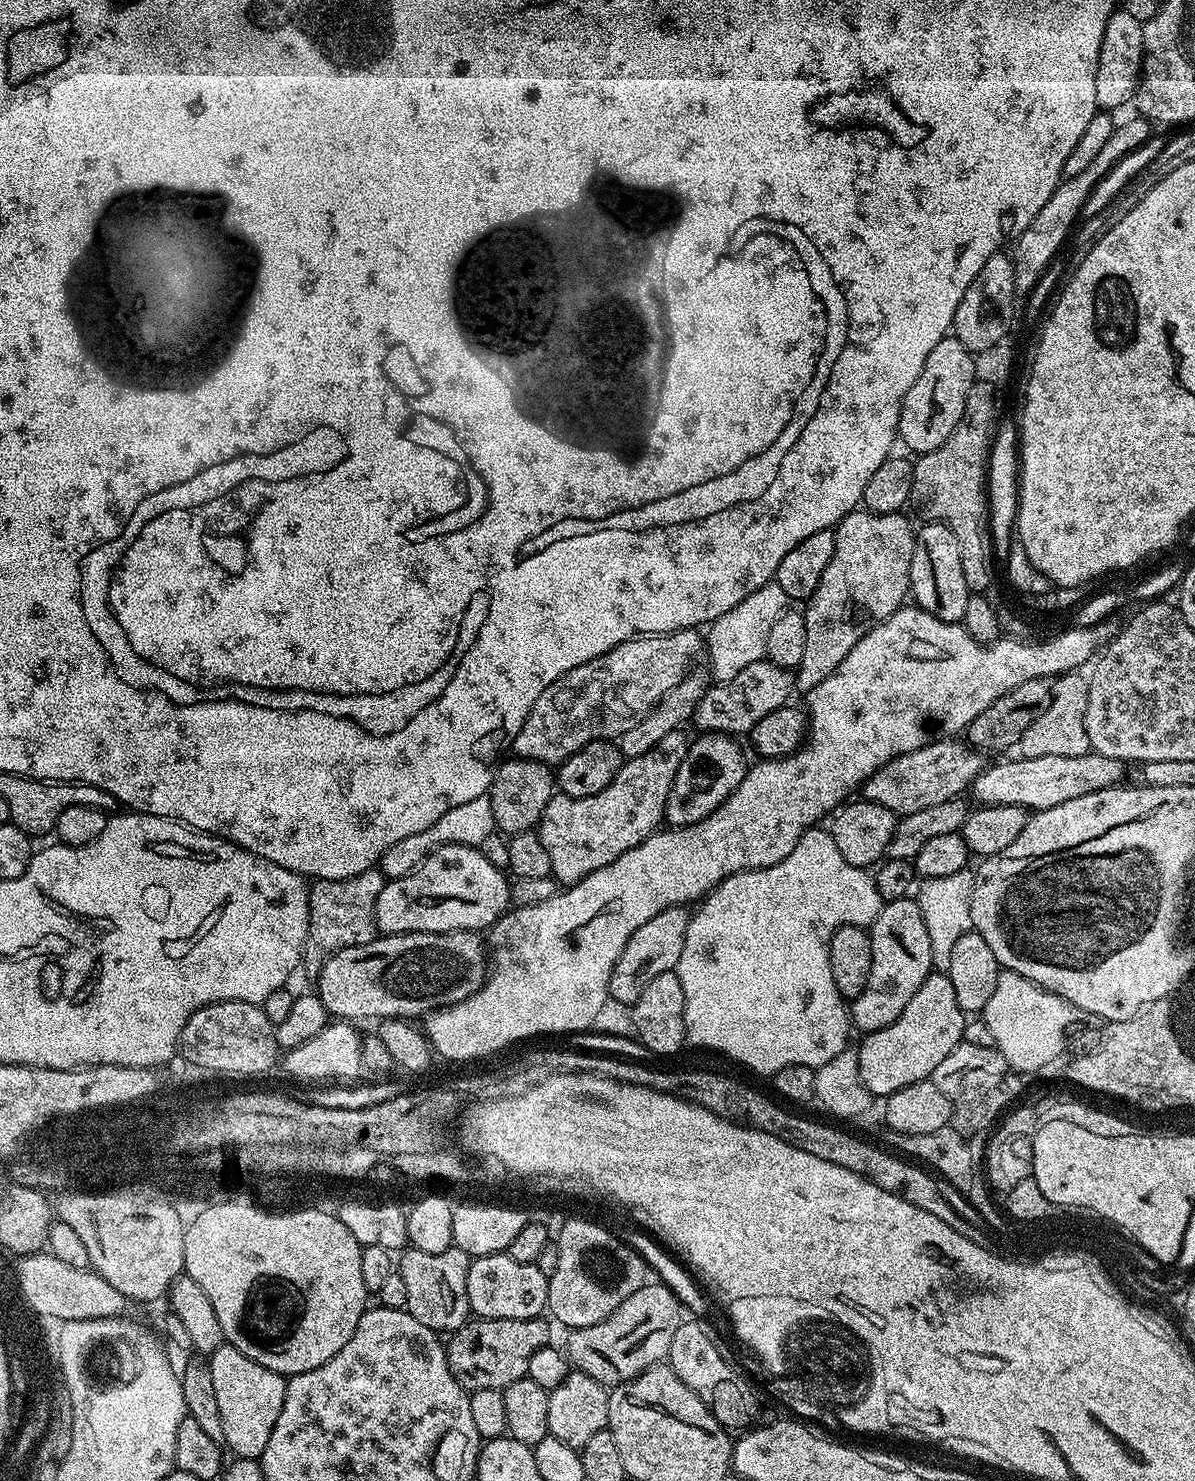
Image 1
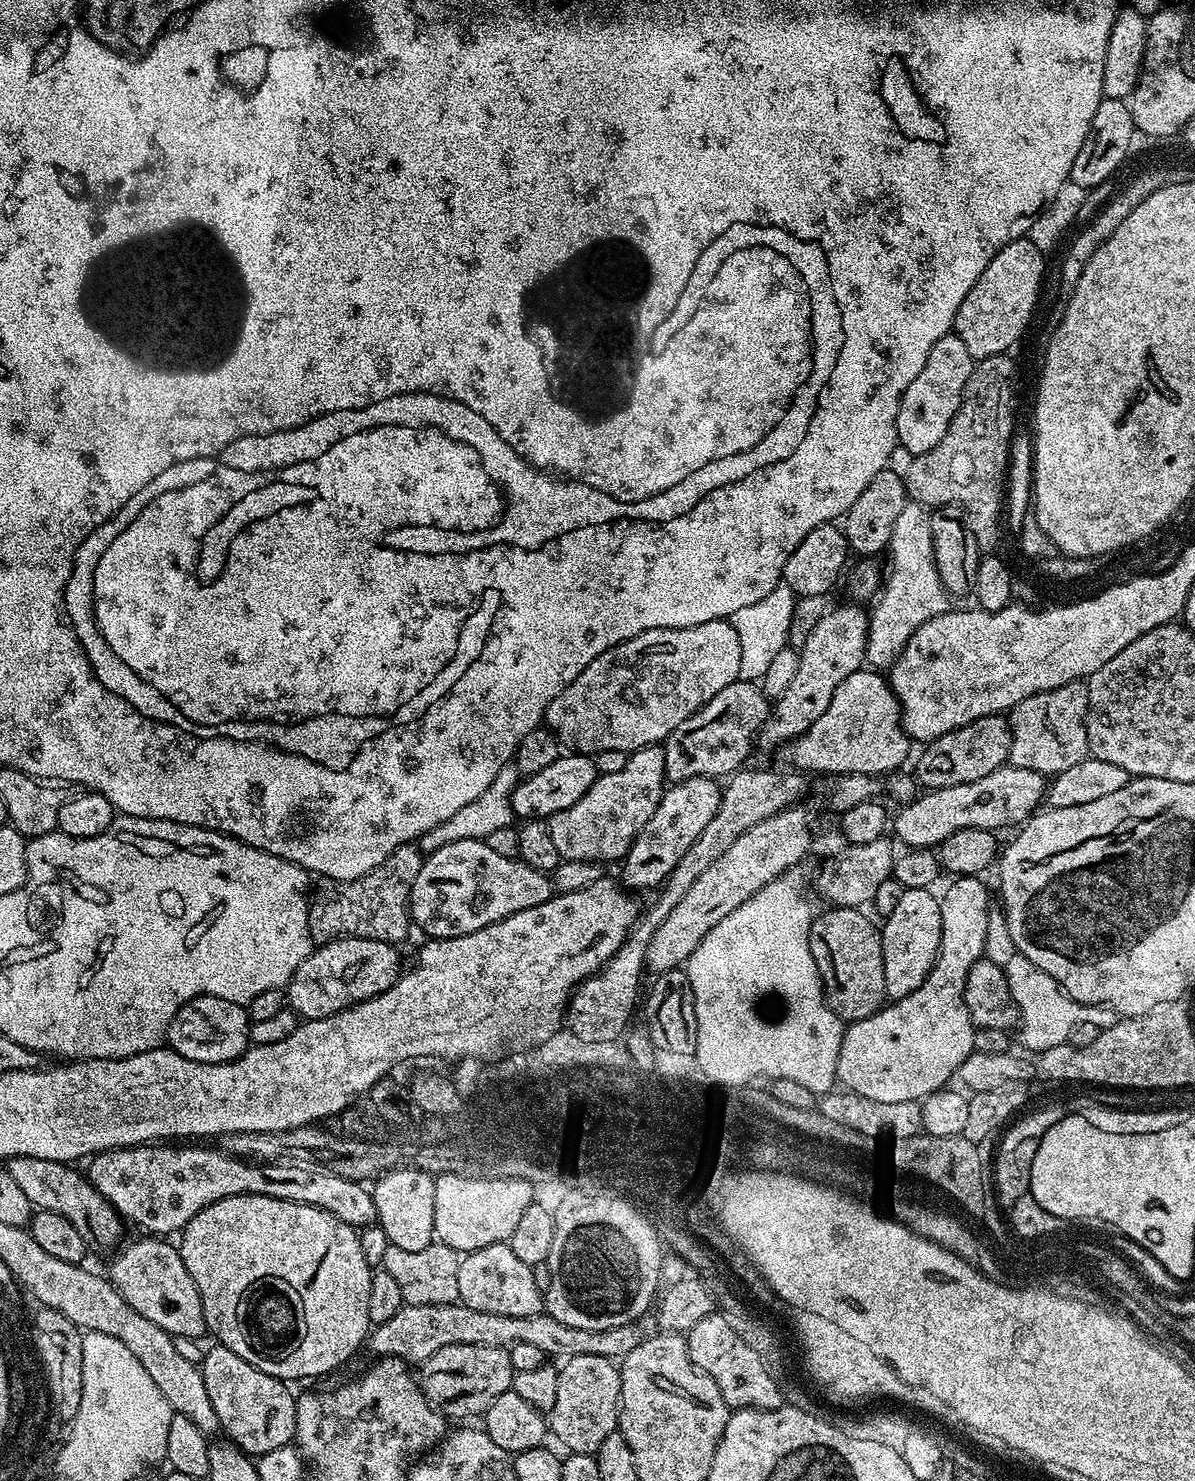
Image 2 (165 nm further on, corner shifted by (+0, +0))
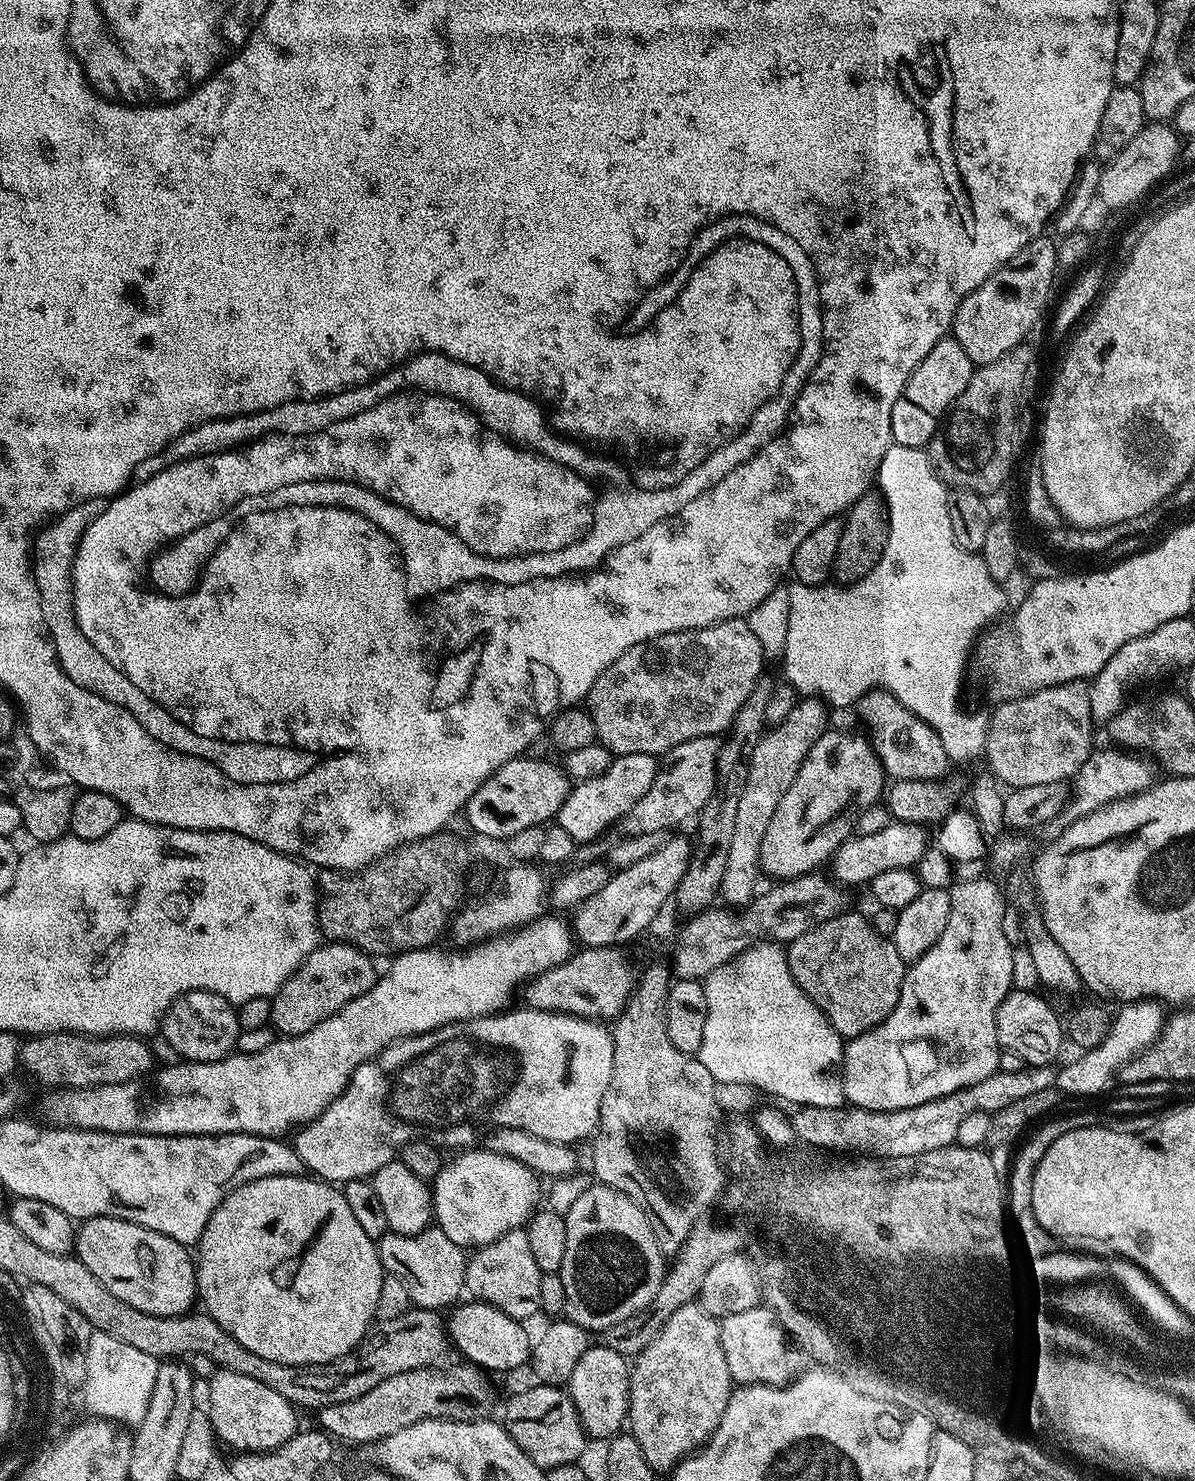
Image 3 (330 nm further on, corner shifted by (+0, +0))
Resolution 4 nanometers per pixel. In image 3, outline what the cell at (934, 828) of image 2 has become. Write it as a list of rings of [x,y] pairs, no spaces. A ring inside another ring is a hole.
[[[890,822],[875,834],[865,836],[856,834],[844,841],[830,861],[831,875],[841,885],[864,884],[871,885],[878,874],[895,868],[912,868],[922,858],[924,851],[930,846],[930,840],[924,837],[925,829],[918,824],[902,824]]]

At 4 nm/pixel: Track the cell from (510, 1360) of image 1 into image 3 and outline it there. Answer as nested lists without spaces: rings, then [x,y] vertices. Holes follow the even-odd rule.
[[[459,1363],[449,1368],[429,1366],[394,1374],[394,1378],[378,1382],[378,1386],[362,1394],[362,1398],[319,1409],[319,1427],[337,1441],[353,1440],[368,1446],[406,1426],[414,1426],[419,1420],[483,1420],[491,1413],[488,1411],[492,1408],[492,1384],[487,1380],[485,1369]]]

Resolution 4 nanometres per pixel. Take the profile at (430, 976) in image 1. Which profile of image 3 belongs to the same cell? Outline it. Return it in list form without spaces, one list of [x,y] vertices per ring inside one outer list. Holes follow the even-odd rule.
[[[321,943],[320,947],[315,948],[309,954],[306,962],[302,962],[300,969],[276,991],[276,995],[271,997],[271,1027],[281,1037],[301,1036],[306,1034],[306,1030],[314,1030],[314,1026],[318,1026],[318,1022],[326,1022],[326,1018],[338,1014],[338,1010],[342,1010],[342,1006],[346,1006],[354,998],[366,994],[366,990],[370,990],[375,986],[378,979],[378,968],[376,972],[376,968],[372,963],[374,963],[373,957],[362,951],[361,948],[357,948],[355,944]]]

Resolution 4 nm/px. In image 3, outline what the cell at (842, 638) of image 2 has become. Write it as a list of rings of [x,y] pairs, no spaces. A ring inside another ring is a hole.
[[[819,698],[797,699],[794,710],[786,714],[783,722],[769,727],[754,746],[754,754],[750,754],[750,770],[746,774],[746,787],[738,802],[734,838],[726,858],[726,874],[722,874],[719,899],[725,905],[743,906],[757,895],[756,883],[762,880],[760,843],[766,834],[766,826],[770,826],[778,804],[782,802],[782,794],[790,790],[790,782],[794,782],[806,754],[810,754],[814,742],[818,742],[818,738],[829,731],[827,711],[829,709]]]

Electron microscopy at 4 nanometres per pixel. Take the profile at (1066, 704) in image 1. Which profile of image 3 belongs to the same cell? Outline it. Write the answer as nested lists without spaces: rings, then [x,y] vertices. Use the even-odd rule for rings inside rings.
[[[1084,682],[1059,684],[1037,692],[1022,694],[1017,700],[1006,700],[995,705],[988,718],[988,733],[983,759],[988,760],[987,771],[995,776],[1001,785],[1009,789],[1022,786],[1039,786],[1046,782],[1071,781],[1076,771],[1094,751],[1089,685]]]

